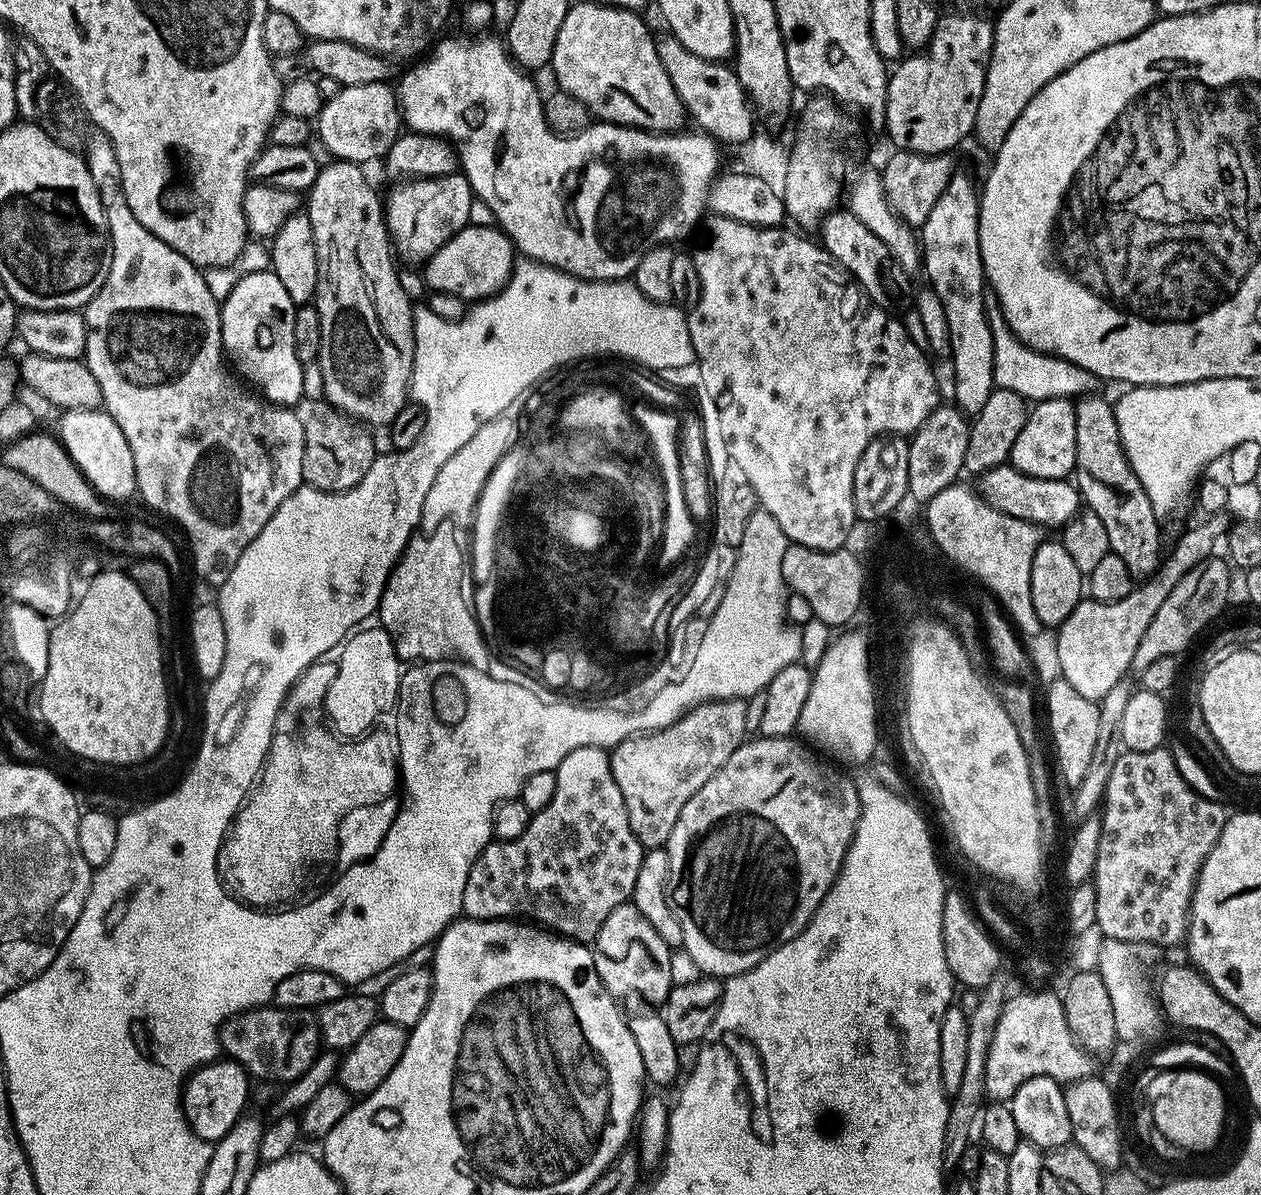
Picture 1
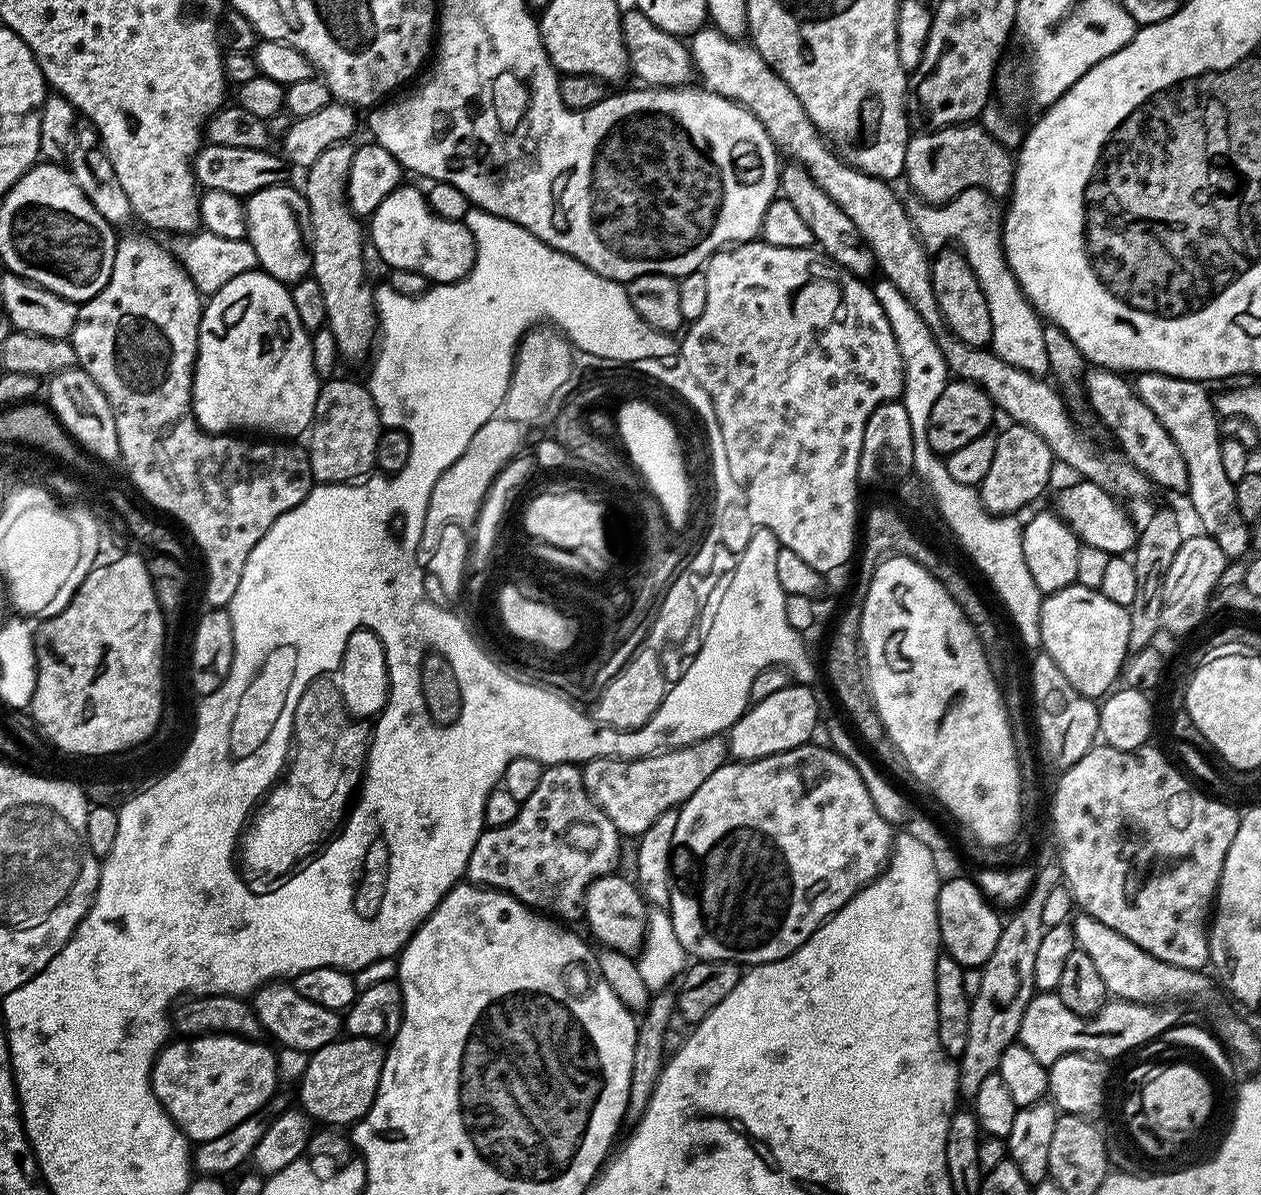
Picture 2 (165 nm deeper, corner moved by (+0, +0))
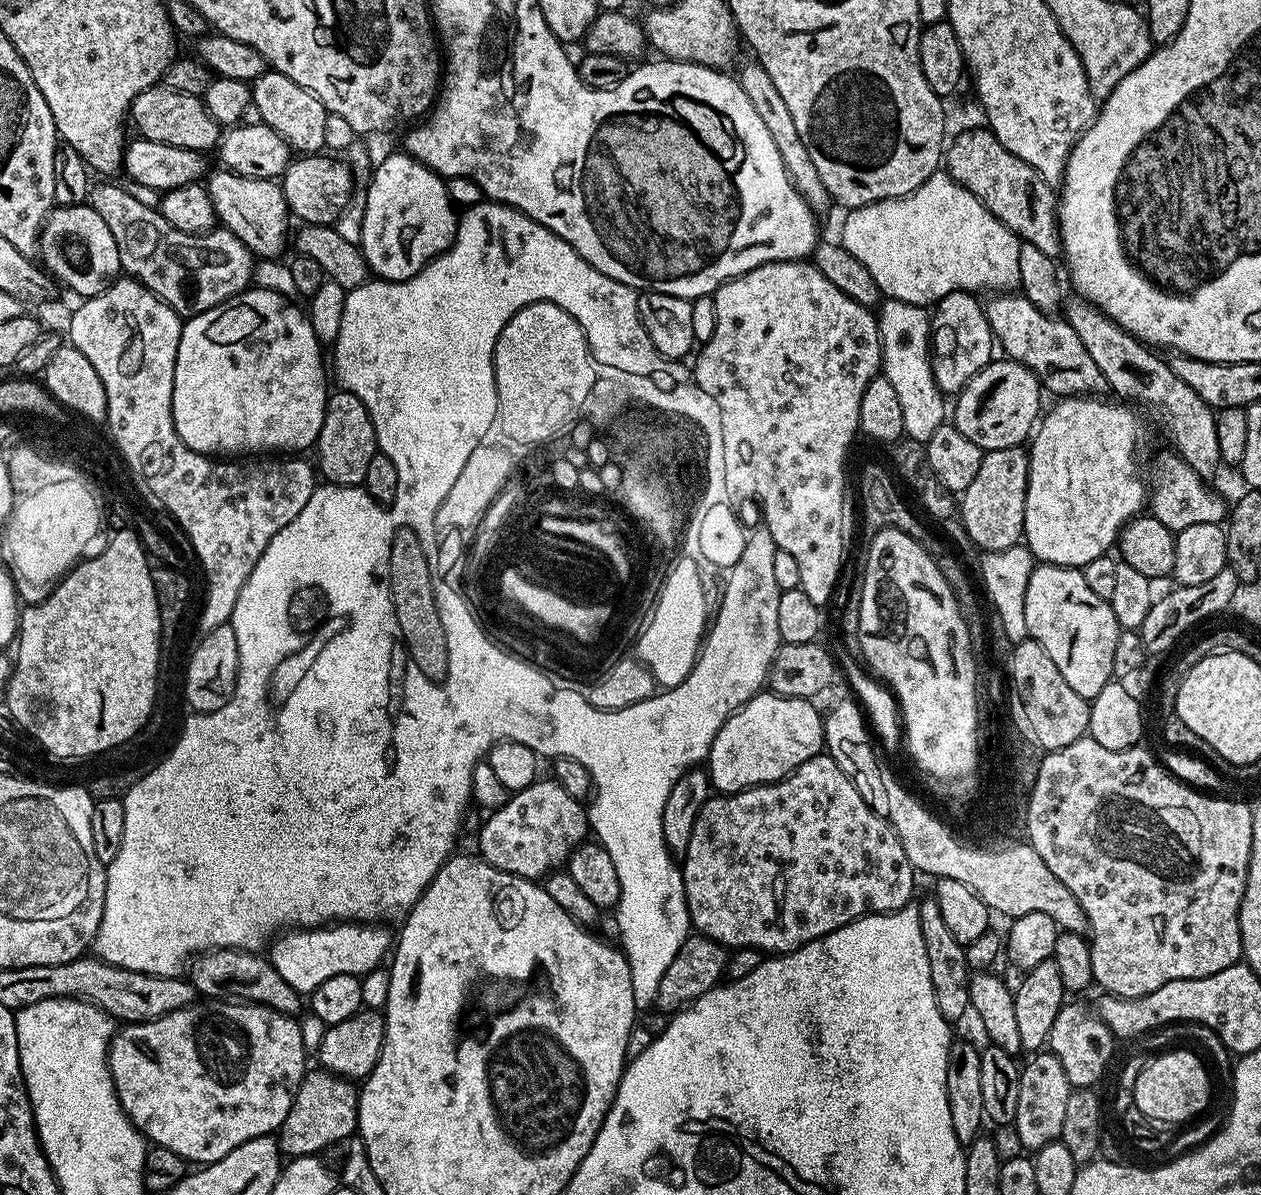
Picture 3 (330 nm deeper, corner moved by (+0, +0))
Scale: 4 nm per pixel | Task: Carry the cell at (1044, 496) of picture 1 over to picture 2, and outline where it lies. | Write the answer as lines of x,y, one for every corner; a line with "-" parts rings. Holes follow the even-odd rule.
1083,478
1068,484
1056,496
1055,511
1061,520
1075,534
1081,545
1094,550
1106,550
1109,556
1123,556
1131,553
1136,547
1138,528
1132,525
1130,517
1124,513
1124,508
1117,497
1112,496
1102,486

